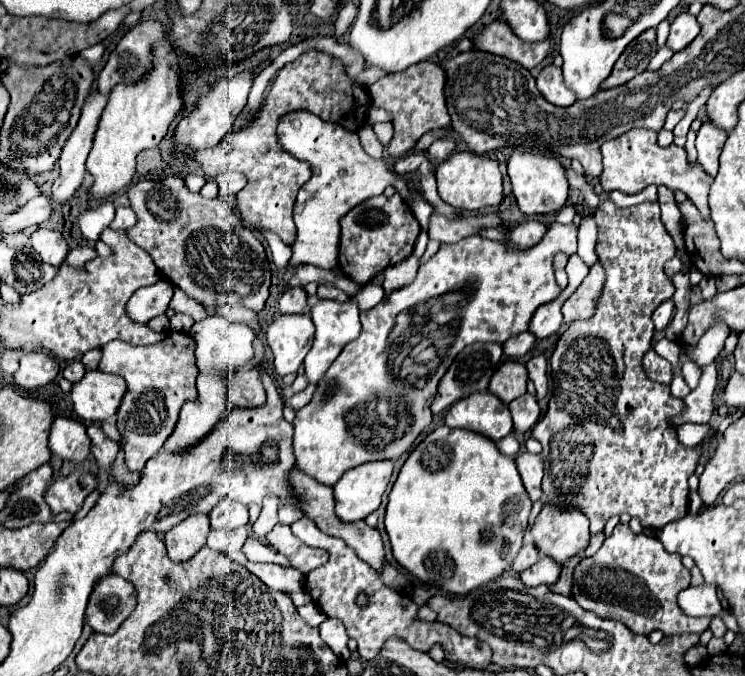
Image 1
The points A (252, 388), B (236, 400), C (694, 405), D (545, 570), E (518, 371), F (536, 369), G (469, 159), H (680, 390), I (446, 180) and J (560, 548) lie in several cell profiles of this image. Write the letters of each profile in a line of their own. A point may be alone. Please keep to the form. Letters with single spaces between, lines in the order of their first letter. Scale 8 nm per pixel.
A B
C
D
E
F
G I
H
J

